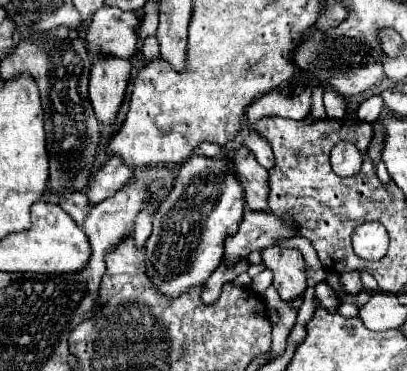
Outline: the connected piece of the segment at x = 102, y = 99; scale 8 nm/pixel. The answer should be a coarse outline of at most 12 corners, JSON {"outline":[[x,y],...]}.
{"outline":[[103,55],[91,65],[89,99],[99,121],[115,119],[129,59]]}

